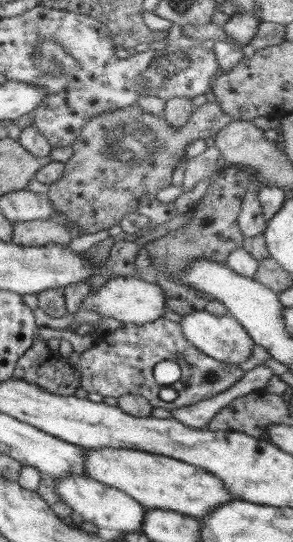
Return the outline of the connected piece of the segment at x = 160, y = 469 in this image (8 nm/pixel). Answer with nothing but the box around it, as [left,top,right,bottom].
[84,446,233,519]

